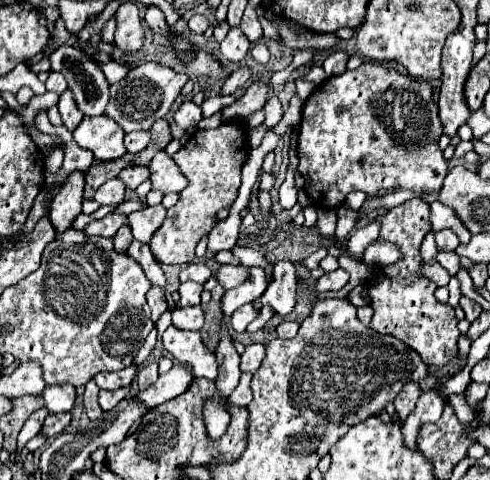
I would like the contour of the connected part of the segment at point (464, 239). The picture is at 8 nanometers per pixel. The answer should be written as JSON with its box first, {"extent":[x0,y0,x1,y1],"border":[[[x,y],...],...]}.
{"extent":[431,202,471,244],"border":[[[441,202],[431,204],[431,228],[451,228],[461,244],[467,244],[471,238],[469,230],[465,230],[457,214],[453,214],[453,210],[447,210],[447,206],[441,206]]]}

